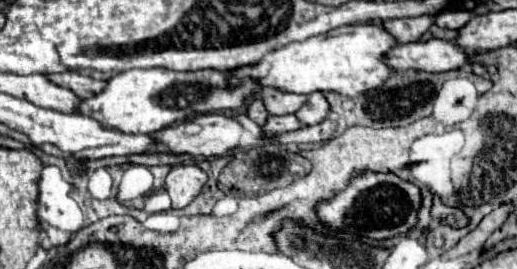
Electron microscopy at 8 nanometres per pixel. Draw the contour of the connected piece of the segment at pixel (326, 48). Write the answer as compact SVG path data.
M380 23L344 25L306 39L304 43L290 43L280 51L264 55L264 59L254 65L240 67L236 73L260 79L262 87L284 87L284 91L300 91L306 95L314 91L336 91L346 97L358 97L370 89L380 89L392 75L392 67L388 67L384 57L396 45L396 37Z

